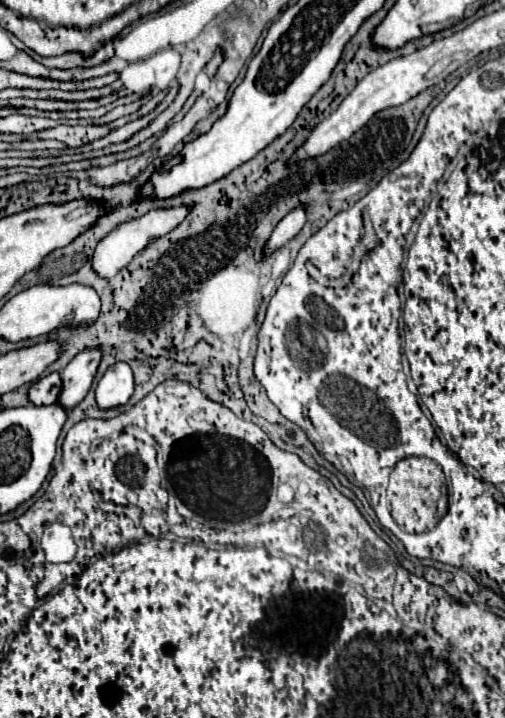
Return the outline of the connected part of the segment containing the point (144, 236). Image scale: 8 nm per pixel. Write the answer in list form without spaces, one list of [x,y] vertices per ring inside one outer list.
[[[176,205],[176,207],[166,207],[166,209],[150,209],[146,215],[130,219],[120,223],[116,229],[112,229],[104,239],[100,239],[100,243],[94,249],[94,257],[92,257],[92,269],[98,273],[98,277],[102,279],[110,279],[114,275],[118,275],[118,271],[122,271],[140,251],[144,251],[154,239],[168,235],[170,231],[174,231],[192,211],[192,205]]]

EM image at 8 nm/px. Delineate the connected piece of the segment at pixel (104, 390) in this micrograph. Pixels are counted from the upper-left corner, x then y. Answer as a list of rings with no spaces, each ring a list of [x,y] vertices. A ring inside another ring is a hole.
[[[126,363],[112,365],[96,385],[96,403],[100,409],[126,405],[134,393],[132,371]]]

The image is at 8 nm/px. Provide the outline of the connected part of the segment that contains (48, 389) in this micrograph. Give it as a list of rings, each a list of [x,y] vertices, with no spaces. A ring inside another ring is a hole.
[[[50,373],[46,377],[40,377],[36,383],[30,385],[28,389],[28,399],[30,403],[42,407],[42,405],[54,405],[58,399],[58,393],[62,389],[62,381],[58,373]]]

